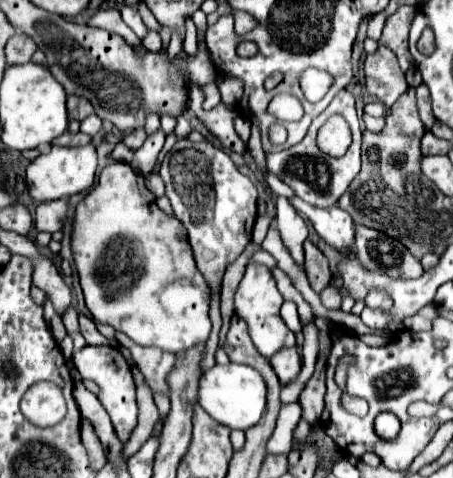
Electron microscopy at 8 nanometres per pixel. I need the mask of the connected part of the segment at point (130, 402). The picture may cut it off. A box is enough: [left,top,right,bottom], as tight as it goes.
[72,347,138,443]

